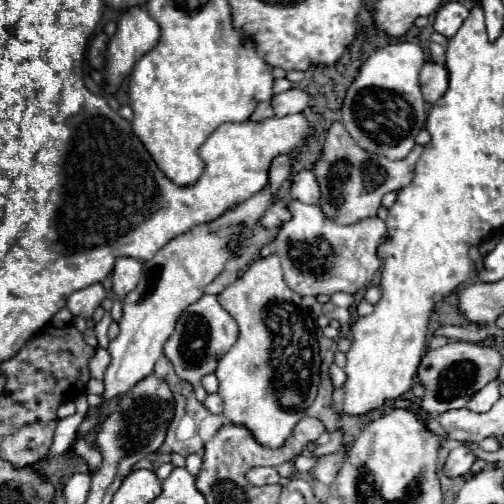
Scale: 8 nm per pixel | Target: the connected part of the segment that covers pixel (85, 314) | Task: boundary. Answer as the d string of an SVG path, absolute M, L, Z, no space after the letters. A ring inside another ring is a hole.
M100 282L90 284L84 290L74 292L72 296L68 296L68 310L74 316L82 316L82 318L92 318L94 310L102 304L102 300L106 298L106 290Z

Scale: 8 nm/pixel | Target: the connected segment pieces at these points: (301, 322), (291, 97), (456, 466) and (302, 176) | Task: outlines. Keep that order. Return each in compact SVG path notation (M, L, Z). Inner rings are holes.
M276 254L252 262L242 278L218 294L218 302L230 312L240 328L238 342L220 358L216 368L216 378L220 382L218 394L224 400L224 416L234 424L244 424L258 444L266 448L280 448L286 444L288 436L292 436L294 426L304 414L302 410L314 402L318 392L320 356L316 328L300 304L302 298L282 280L282 266Z
M290 88L278 96L272 98L272 108L276 116L288 116L288 114L298 114L308 106L308 94L300 88Z
M458 444L446 458L446 464L444 464L444 472L448 478L456 478L456 476L462 476L470 470L470 466L474 464L476 456L462 444Z
M300 170L292 178L290 194L294 200L300 200L304 204L318 204L320 200L320 186L316 182L316 176L312 170Z

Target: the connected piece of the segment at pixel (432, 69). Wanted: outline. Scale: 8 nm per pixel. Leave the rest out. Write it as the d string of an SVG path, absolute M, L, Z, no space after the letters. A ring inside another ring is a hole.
M426 62L420 70L420 88L422 88L424 100L428 104L434 104L448 88L446 68L436 64L436 62Z

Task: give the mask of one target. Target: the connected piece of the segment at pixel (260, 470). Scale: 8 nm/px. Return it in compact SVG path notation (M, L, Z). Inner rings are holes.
M258 466L258 468L252 468L246 478L254 484L254 486L266 486L266 484L278 484L280 476L276 472L276 468L264 468L264 466Z

